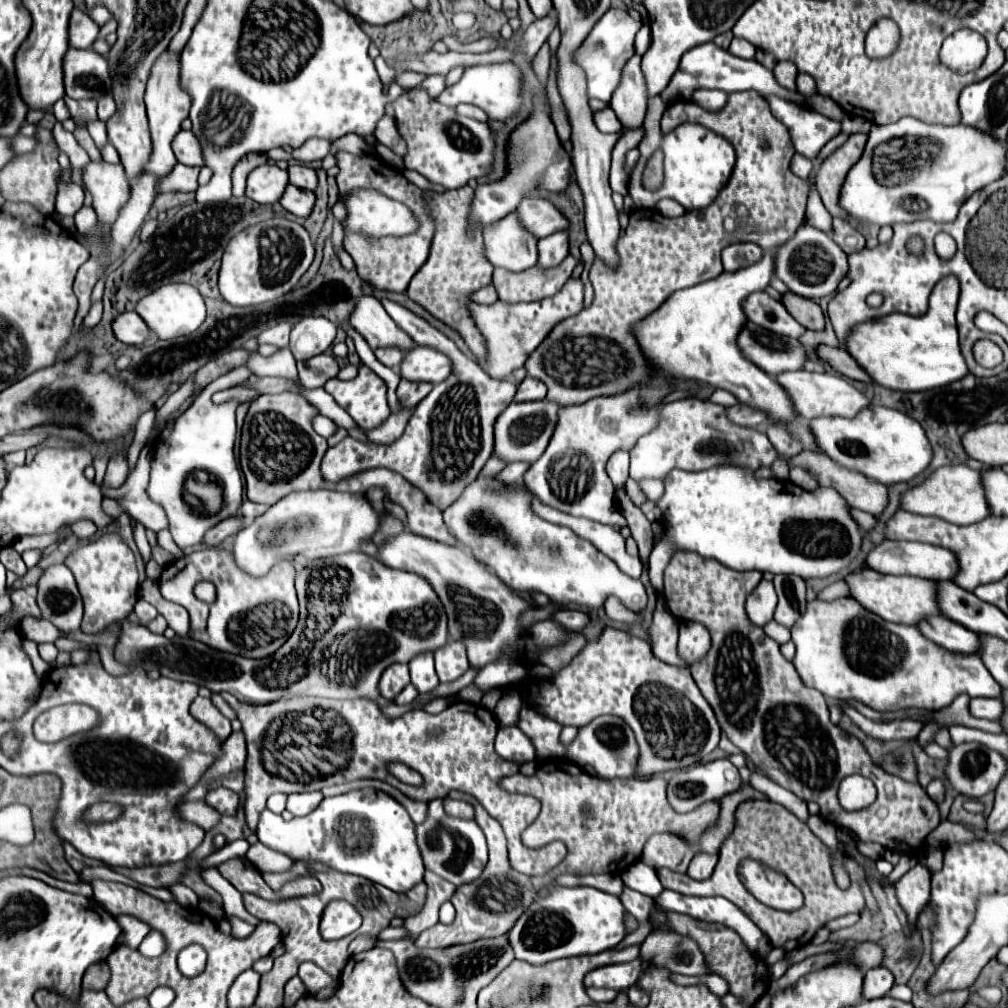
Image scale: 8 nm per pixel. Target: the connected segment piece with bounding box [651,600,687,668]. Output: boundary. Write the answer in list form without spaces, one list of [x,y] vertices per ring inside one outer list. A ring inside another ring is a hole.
[[[659,600],[657,610],[653,614],[653,624],[651,624],[653,654],[667,664],[687,668],[687,664],[677,654],[677,628],[679,628],[677,618],[667,610],[665,602]]]

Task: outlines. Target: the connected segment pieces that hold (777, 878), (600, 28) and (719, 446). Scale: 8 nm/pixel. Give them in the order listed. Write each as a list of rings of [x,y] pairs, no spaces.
[[[755,860],[741,862],[739,874],[745,888],[763,904],[779,910],[797,910],[801,906],[801,892],[783,874]]]
[[[609,8],[603,14],[603,18],[593,26],[593,30],[585,38],[585,42],[575,50],[573,60],[577,62],[577,66],[583,68],[585,76],[587,76],[587,96],[589,98],[599,98],[603,102],[611,100],[611,94],[619,84],[621,68],[635,54],[633,40],[635,40],[635,34],[639,28],[641,28],[641,24],[635,22],[627,10]]]
[[[683,398],[669,402],[659,412],[659,424],[649,434],[641,436],[631,450],[631,478],[663,478],[669,470],[707,470],[719,464],[735,464],[757,470],[759,466],[771,466],[777,458],[775,448],[765,434],[743,428],[727,420],[725,408],[713,402],[701,402],[697,398]]]

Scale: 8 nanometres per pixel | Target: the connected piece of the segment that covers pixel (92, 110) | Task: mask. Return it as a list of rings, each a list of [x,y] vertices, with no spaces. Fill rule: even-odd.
[[[65,96],[65,104],[77,126],[87,126],[89,122],[97,120],[97,102],[95,100],[71,100],[69,96]]]

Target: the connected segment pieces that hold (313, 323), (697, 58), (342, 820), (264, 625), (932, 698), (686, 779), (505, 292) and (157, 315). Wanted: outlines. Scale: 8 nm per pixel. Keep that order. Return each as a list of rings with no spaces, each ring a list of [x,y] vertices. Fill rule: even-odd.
[[[305,316],[291,330],[289,350],[295,360],[307,360],[323,354],[335,340],[337,326],[321,316]]]
[[[713,42],[707,44],[699,44],[691,50],[687,50],[681,58],[681,64],[677,68],[677,72],[673,74],[669,86],[661,92],[661,98],[665,104],[679,100],[691,100],[695,90],[723,90],[723,92],[743,92],[743,90],[755,90],[759,94],[777,94],[783,92],[783,88],[775,82],[773,72],[767,70],[765,66],[761,66],[757,60],[743,60],[737,58],[733,54],[729,54],[727,50],[715,46]]]
[[[363,788],[363,790],[353,790],[341,796],[325,798],[311,814],[303,818],[293,818],[289,822],[285,822],[281,816],[265,808],[259,818],[257,838],[269,848],[289,854],[293,860],[317,860],[331,866],[333,870],[363,876],[393,892],[407,892],[415,884],[423,882],[423,860],[415,844],[415,824],[411,822],[405,808],[381,790]]]
[[[205,548],[169,564],[159,578],[159,590],[165,600],[187,608],[191,616],[191,638],[197,638],[199,642],[205,642],[221,652],[241,654],[247,658],[265,658],[271,656],[295,630],[299,606],[293,580],[295,570],[287,560],[275,564],[267,576],[255,578],[237,568],[231,552],[221,548]],[[199,580],[209,580],[217,586],[217,600],[213,604],[199,602],[193,596],[193,586]]]
[[[837,598],[831,602],[813,600],[807,604],[805,614],[793,624],[791,640],[797,646],[793,666],[801,676],[805,686],[819,690],[825,698],[841,698],[841,700],[859,700],[873,710],[899,710],[899,708],[927,708],[927,710],[941,710],[951,704],[951,700],[965,692],[971,698],[985,696],[985,698],[1001,698],[1001,686],[993,680],[989,670],[985,670],[981,658],[977,656],[963,656],[943,650],[941,646],[929,642],[919,628],[891,624],[877,614],[865,610],[855,598]]]
[[[715,760],[715,762],[707,762],[707,764],[697,764],[685,770],[679,770],[671,780],[669,780],[669,788],[667,788],[667,796],[671,806],[677,812],[689,812],[693,808],[697,808],[699,804],[707,802],[707,800],[721,800],[727,794],[737,792],[737,788],[741,788],[741,776],[739,770],[727,760]]]
[[[567,256],[557,268],[541,270],[537,266],[523,270],[523,272],[509,272],[503,268],[495,268],[493,284],[497,288],[499,300],[503,302],[529,302],[529,300],[543,300],[561,290],[561,286],[569,280],[573,268],[581,260],[575,256]]]
[[[167,284],[167,286],[161,286],[153,294],[141,298],[141,302],[137,304],[135,310],[137,310],[137,314],[141,318],[145,318],[151,332],[157,334],[161,340],[193,334],[193,330],[197,330],[201,326],[201,322],[205,322],[205,316],[207,316],[205,298],[191,284]]]

